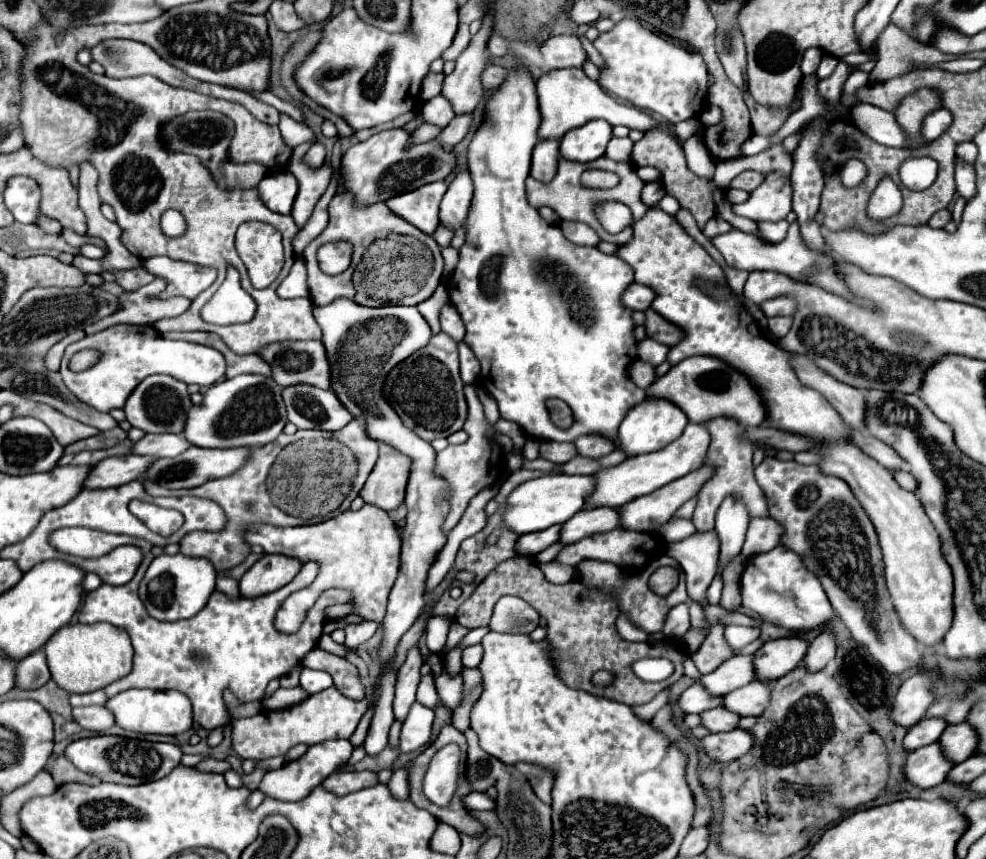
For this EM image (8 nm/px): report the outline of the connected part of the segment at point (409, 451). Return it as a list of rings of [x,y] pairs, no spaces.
[[[337,299],[325,307],[313,307],[313,315],[319,327],[323,329],[321,341],[327,349],[327,357],[331,363],[331,381],[333,381],[331,389],[337,393],[337,397],[349,409],[349,413],[365,423],[371,439],[381,439],[413,459],[407,497],[405,497],[407,521],[403,529],[405,535],[401,547],[401,569],[391,589],[387,613],[381,623],[383,627],[383,639],[379,647],[381,677],[379,677],[377,699],[373,707],[375,713],[371,719],[371,727],[367,731],[367,739],[363,743],[365,751],[369,755],[375,755],[385,749],[389,727],[393,723],[393,687],[397,683],[397,669],[393,667],[395,649],[401,637],[409,631],[409,627],[425,607],[427,571],[447,541],[445,533],[441,531],[441,525],[445,515],[449,513],[449,503],[447,503],[449,485],[433,475],[435,449],[431,447],[431,443],[423,441],[419,435],[415,435],[411,429],[407,429],[401,423],[397,413],[385,403],[379,387],[383,385],[383,379],[391,367],[395,367],[399,361],[407,359],[411,353],[415,353],[417,349],[429,343],[431,329],[423,319],[423,315],[417,311],[417,307],[373,309],[373,307],[361,307],[349,299]]]

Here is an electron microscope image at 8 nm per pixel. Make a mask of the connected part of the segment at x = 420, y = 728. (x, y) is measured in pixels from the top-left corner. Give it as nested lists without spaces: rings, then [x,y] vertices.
[[[413,703],[409,709],[409,715],[403,721],[401,727],[401,739],[399,739],[399,749],[403,753],[415,751],[429,743],[431,737],[431,725],[433,725],[433,711],[421,703]]]

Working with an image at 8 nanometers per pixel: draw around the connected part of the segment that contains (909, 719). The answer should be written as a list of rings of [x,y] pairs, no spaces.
[[[915,673],[903,681],[895,695],[889,721],[897,723],[899,727],[913,727],[917,721],[921,721],[927,707],[933,703],[933,693],[929,689],[931,681],[933,679],[923,673]]]

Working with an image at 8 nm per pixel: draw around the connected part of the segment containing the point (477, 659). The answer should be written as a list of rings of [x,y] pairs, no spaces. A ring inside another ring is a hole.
[[[481,645],[465,647],[461,663],[463,663],[463,667],[477,667],[481,663],[481,657],[483,657],[483,647]]]

